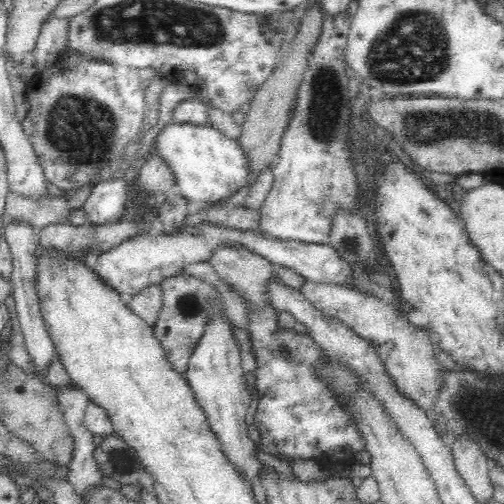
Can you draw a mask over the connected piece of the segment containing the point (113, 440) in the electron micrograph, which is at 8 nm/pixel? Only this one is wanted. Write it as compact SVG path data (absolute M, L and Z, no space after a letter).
M108 434L106 440L95 448L94 455L100 472L109 484L135 487L145 482L146 467L121 436Z

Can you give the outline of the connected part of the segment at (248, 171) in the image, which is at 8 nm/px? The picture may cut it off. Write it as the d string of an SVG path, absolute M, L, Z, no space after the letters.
M173 123L155 139L156 152L162 152L164 160L174 167L176 190L186 200L200 202L204 206L218 206L236 202L238 196L250 196L256 177L245 148L214 126L192 126Z

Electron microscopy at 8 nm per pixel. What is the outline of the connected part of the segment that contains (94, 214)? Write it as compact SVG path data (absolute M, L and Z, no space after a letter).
M125 178L100 181L84 204L84 214L91 225L118 221L128 200Z

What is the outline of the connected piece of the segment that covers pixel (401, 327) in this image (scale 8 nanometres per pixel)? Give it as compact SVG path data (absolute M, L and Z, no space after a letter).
M308 281L301 292L316 307L320 307L326 315L337 318L356 334L370 341L384 360L390 373L394 375L402 392L414 398L430 414L432 392L435 392L437 387L437 370L440 364L434 356L432 346L434 336L429 329L415 327L406 317L398 314L392 305L383 303L374 295L362 294L354 289L332 284L318 285Z

